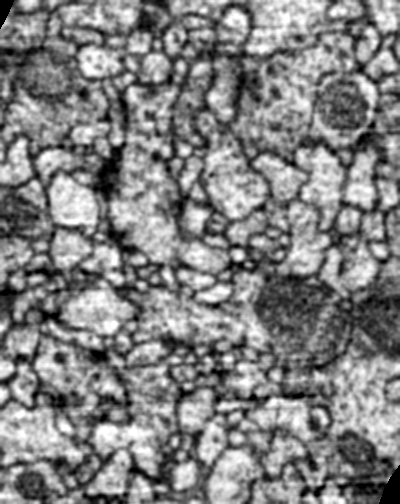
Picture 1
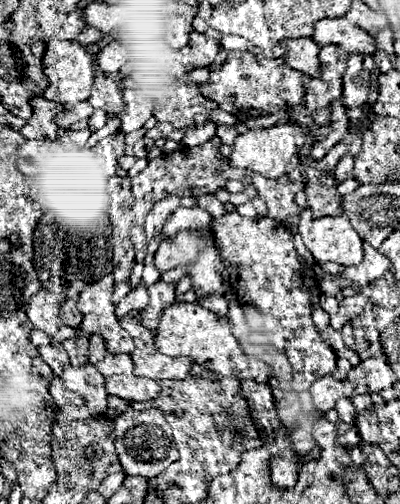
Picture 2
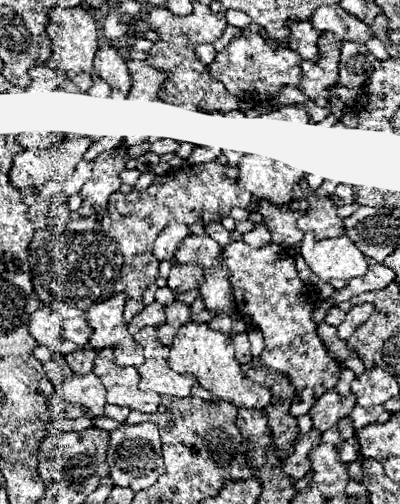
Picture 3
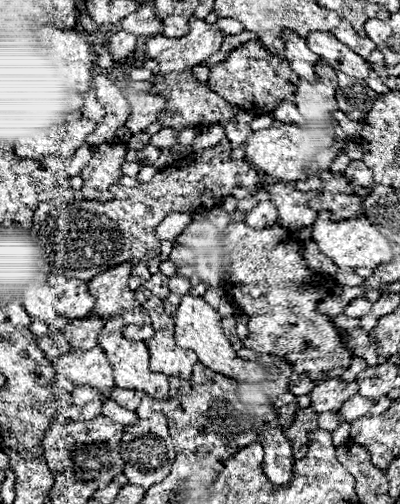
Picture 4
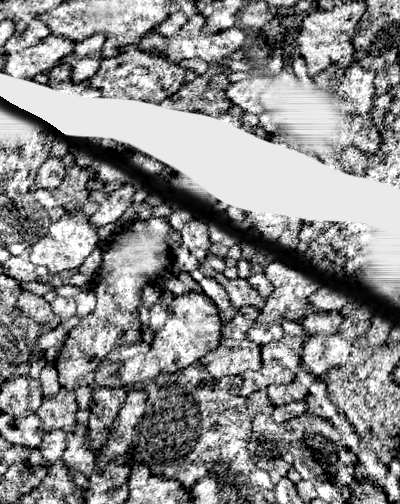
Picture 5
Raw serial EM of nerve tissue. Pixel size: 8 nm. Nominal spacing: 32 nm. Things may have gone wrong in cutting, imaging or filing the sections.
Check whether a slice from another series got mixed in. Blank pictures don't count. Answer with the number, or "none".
none

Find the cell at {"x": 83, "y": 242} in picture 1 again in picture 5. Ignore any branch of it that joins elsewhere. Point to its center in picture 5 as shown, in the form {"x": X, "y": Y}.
{"x": 71, "y": 194}

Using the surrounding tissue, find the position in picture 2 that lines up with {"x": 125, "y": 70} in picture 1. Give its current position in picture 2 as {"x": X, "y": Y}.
{"x": 345, "y": 380}

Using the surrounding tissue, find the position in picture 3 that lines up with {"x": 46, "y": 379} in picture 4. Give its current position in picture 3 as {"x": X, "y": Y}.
{"x": 47, "y": 396}

